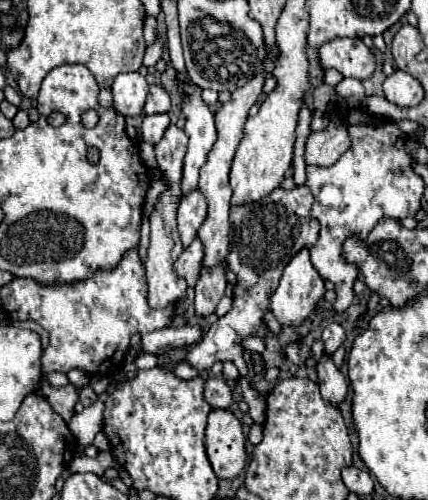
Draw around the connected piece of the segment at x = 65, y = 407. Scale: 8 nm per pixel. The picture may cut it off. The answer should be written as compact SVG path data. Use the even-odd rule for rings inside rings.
M41 381L41 393L43 397L49 401L49 405L65 419L65 423L71 421L73 413L75 413L75 405L79 401L79 391L75 385L65 385L59 389L53 389L51 385L47 385L45 381Z

